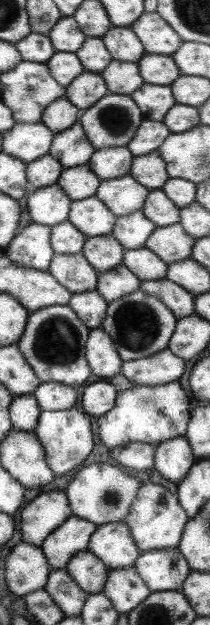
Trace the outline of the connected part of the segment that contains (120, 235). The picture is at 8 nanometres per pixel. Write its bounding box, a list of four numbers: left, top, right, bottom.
[111,210,155,250]

